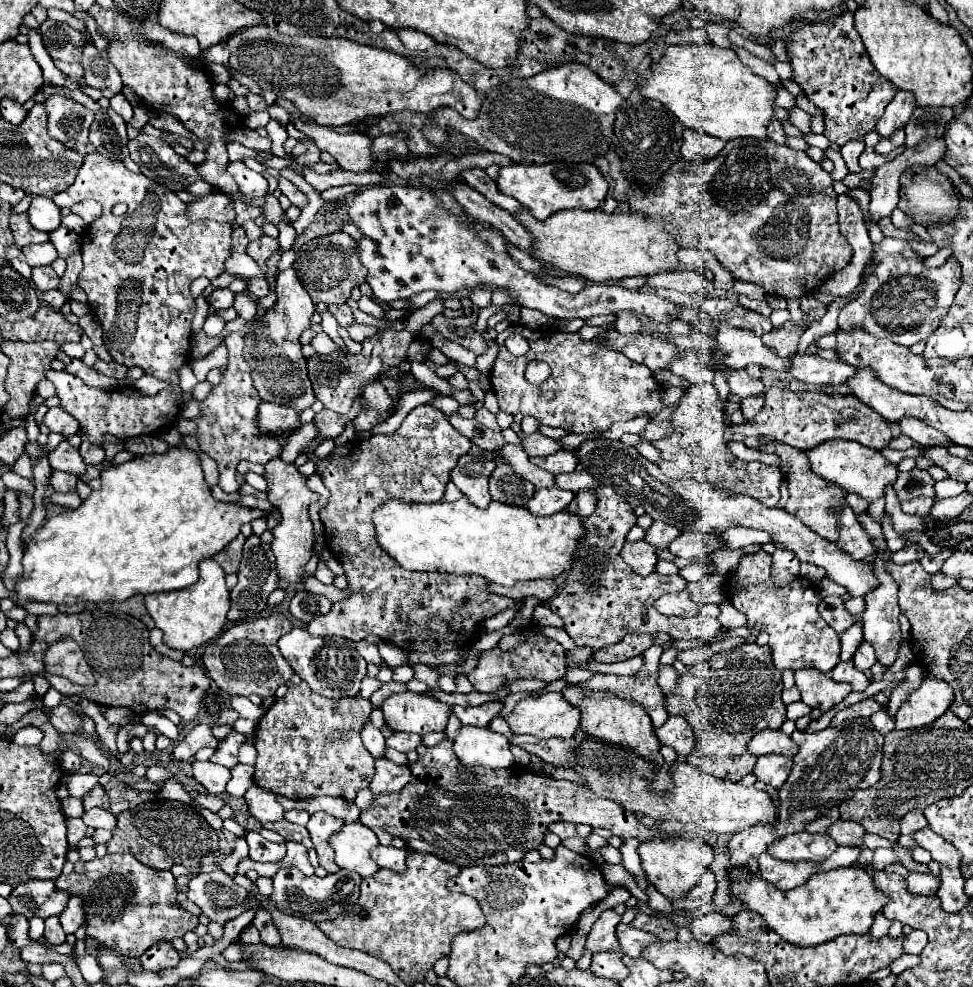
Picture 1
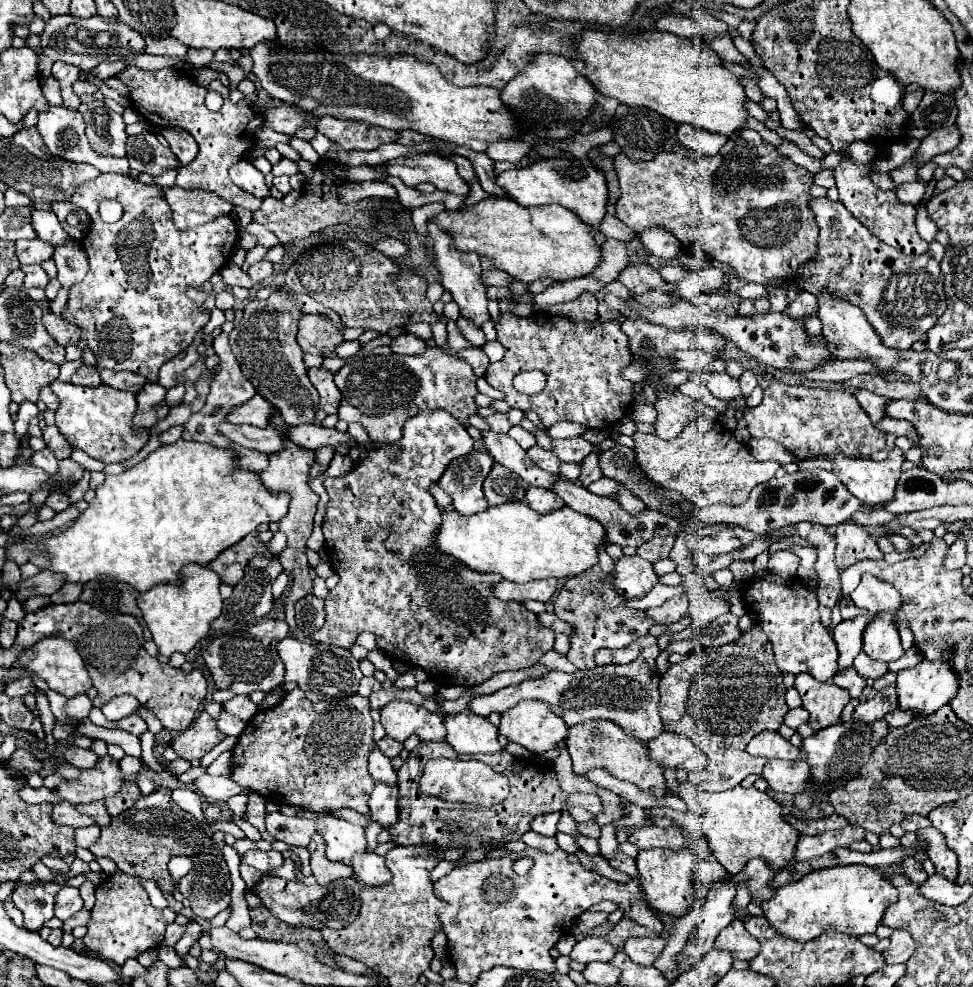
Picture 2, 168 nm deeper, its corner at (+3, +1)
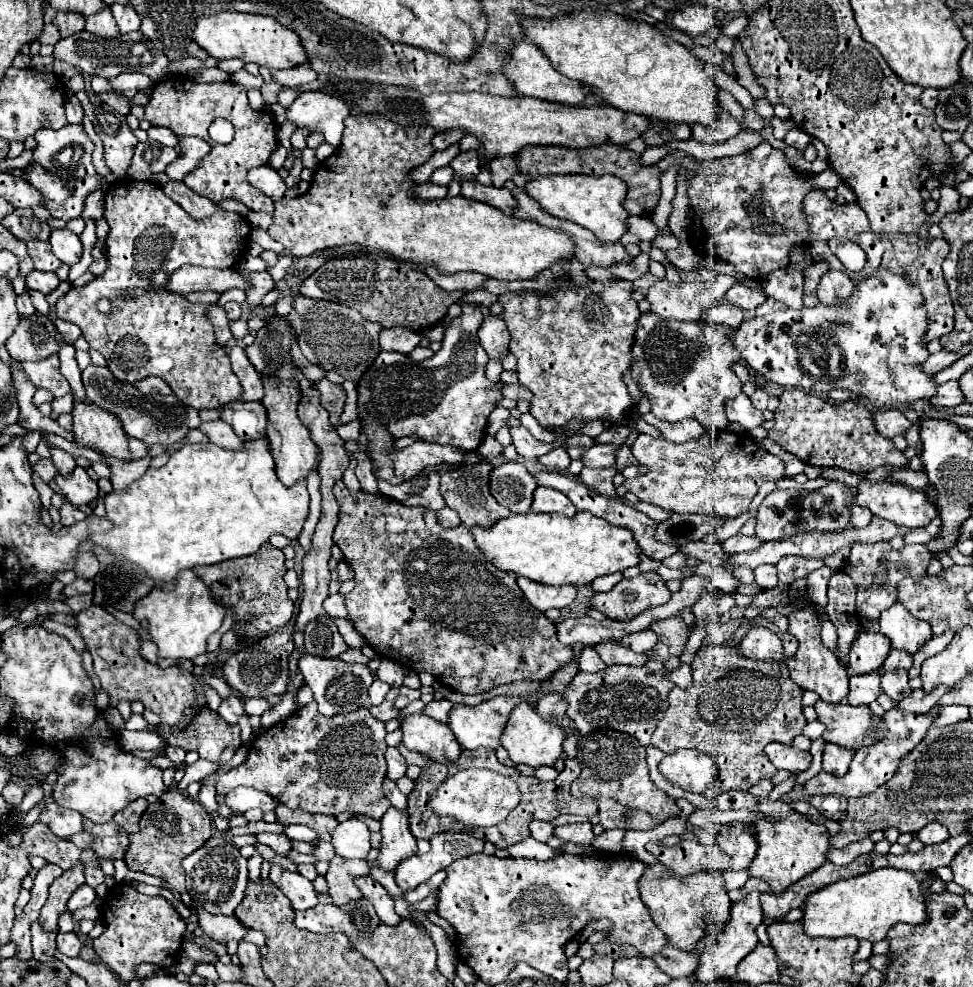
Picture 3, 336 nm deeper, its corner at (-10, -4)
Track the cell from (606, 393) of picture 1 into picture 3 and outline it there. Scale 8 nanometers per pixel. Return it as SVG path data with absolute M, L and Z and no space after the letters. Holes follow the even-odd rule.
M557 277L555 283L551 283L549 293L521 291L497 297L497 301L503 305L501 319L511 335L509 351L517 357L517 377L521 385L533 391L535 397L531 401L531 415L535 415L543 427L555 429L571 419L595 421L603 415L623 419L627 409L633 405L623 381L623 373L631 365L635 323L641 317L641 311L631 299L631 291L631 281L625 279L613 279L609 283L589 281L587 285L577 287L569 277L567 281Z

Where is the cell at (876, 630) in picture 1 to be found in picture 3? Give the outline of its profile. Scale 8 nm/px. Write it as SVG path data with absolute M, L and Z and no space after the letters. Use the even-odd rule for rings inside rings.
M891 649L889 651L889 657L885 659L883 663L883 671L897 671L897 669L909 669L913 663L913 657L905 651L897 651L897 649Z

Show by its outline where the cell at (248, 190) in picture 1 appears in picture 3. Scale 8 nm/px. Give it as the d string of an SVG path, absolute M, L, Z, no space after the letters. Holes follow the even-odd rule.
M261 165L249 171L249 183L253 187L257 187L259 191L263 191L267 197L271 197L273 201L281 199L285 195L285 181L279 177L279 173L271 167L271 165Z

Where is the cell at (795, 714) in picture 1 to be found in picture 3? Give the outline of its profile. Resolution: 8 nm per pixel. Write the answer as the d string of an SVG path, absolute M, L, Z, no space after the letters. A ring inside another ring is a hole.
M811 721L811 723L807 723L805 725L805 729L803 729L803 735L807 737L807 739L819 739L821 735L823 735L823 731L825 731L825 725L823 723L819 723L819 721Z

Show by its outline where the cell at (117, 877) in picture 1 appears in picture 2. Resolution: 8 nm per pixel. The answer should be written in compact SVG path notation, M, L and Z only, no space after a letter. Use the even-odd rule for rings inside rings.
M116 870L100 886L96 886L96 906L90 914L92 916L88 922L88 932L84 936L84 944L88 946L88 950L106 956L106 960L118 966L122 966L128 958L138 958L148 948L158 946L164 940L166 926L172 924L176 918L170 908L154 908L142 882L122 870Z

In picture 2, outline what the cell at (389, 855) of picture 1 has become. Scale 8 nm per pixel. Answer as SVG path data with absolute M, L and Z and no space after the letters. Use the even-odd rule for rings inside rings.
M362 852L352 858L352 868L356 874L356 880L360 884L370 884L370 886L382 886L386 884L392 876L392 872L386 866L384 856L378 856L376 852Z

